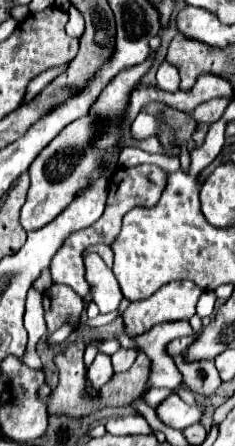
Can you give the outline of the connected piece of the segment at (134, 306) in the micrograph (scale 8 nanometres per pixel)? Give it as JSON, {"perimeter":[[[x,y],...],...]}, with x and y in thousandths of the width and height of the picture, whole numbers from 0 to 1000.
{"perimeter":[[[749,630],[698,639],[655,666],[553,679],[519,702],[536,751],[587,756],[706,720],[800,720],[834,697],[851,661],[860,648],[817,630]]]}

